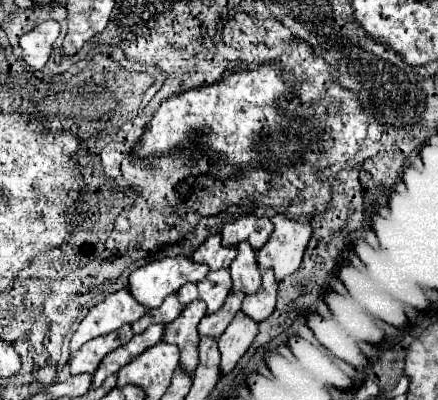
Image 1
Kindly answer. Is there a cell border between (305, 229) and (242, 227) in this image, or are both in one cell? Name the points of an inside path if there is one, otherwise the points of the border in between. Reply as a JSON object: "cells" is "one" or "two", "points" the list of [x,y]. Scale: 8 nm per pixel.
{"cells":"two","points":[[256,251],[259,251],[263,246],[265,246],[267,240],[269,240],[271,234],[273,233],[274,226],[270,218]]}

